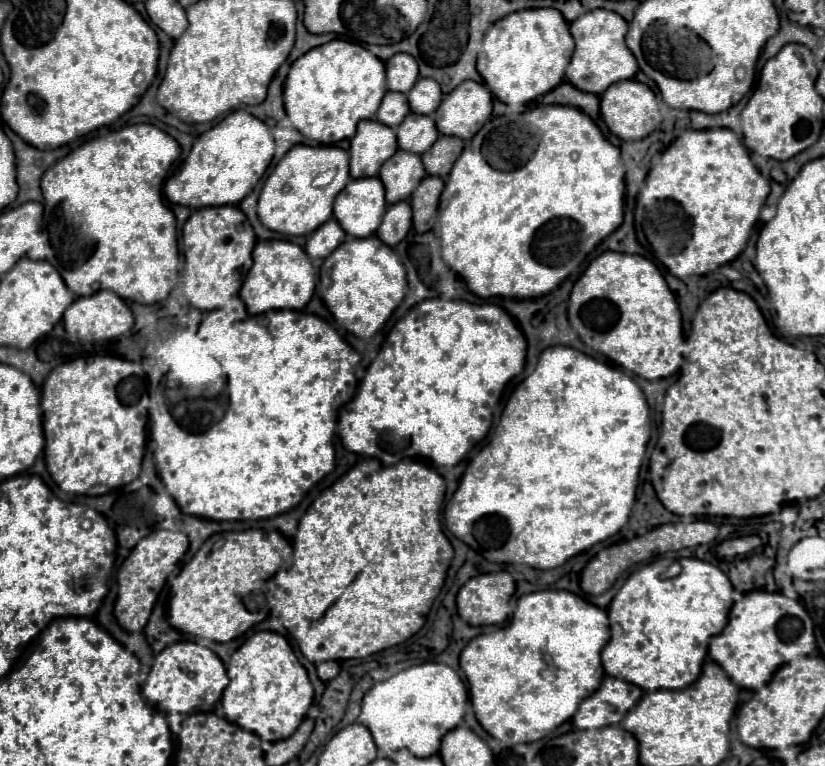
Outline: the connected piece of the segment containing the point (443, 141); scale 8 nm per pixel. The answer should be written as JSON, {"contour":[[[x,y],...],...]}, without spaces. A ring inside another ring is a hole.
{"contour":[[[440,136],[436,140],[436,144],[422,154],[422,162],[424,168],[430,176],[440,176],[442,180],[446,180],[446,176],[450,174],[456,158],[460,156],[460,152],[464,150],[464,142],[456,136]]]}

